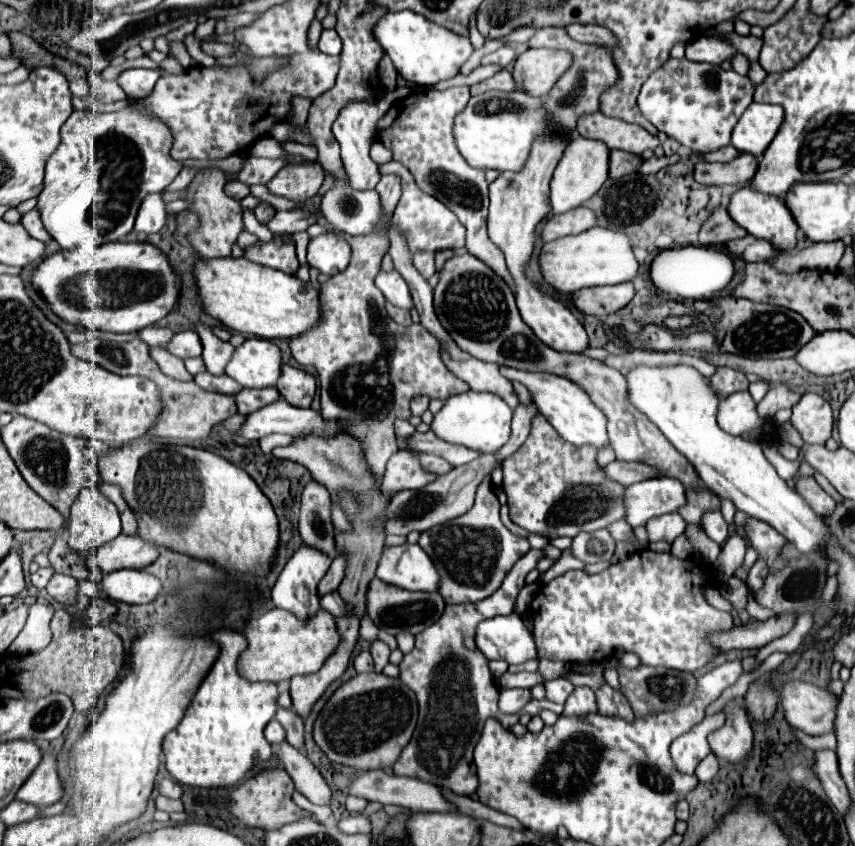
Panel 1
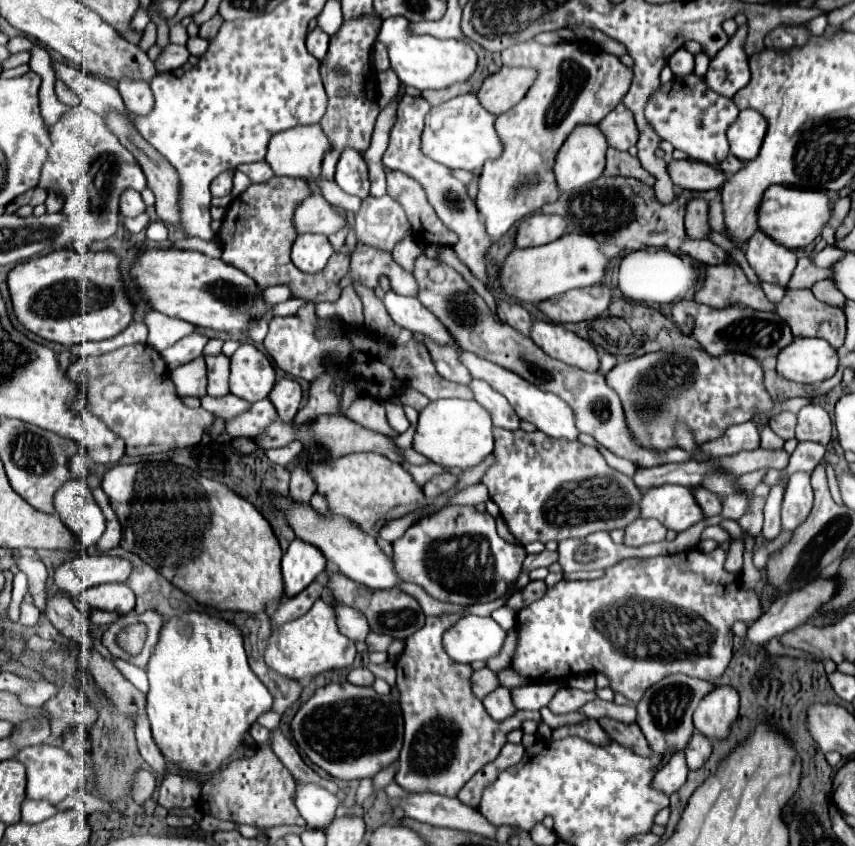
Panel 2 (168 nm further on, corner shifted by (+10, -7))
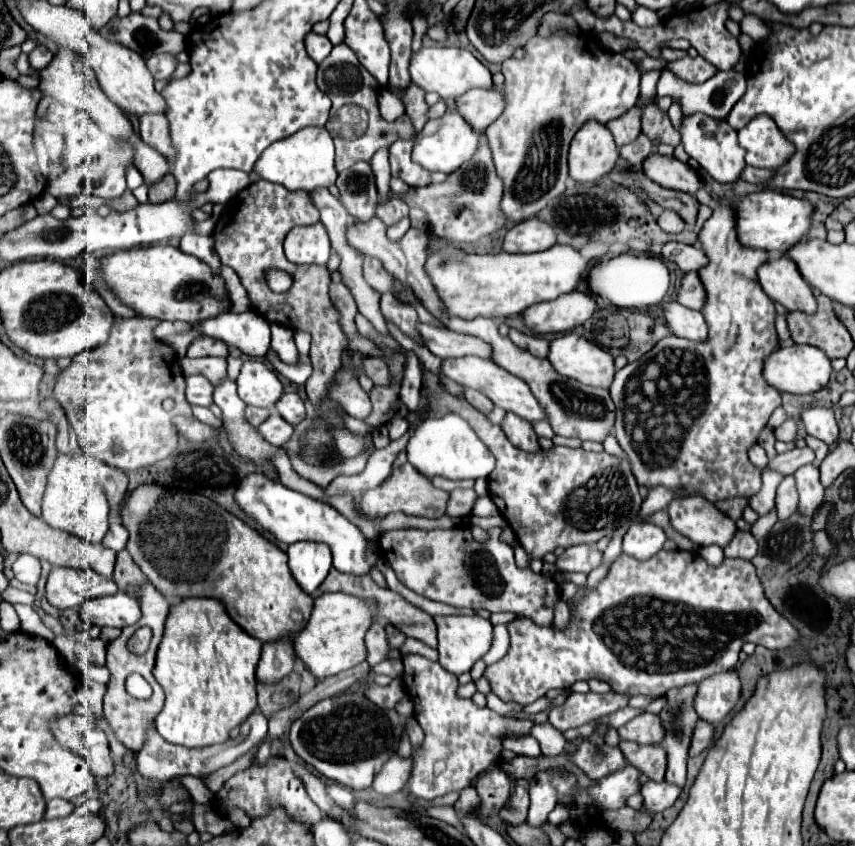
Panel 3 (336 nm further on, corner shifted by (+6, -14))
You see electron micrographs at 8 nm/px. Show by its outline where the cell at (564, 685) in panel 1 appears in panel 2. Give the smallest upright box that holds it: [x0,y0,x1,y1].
[548,687,596,715]

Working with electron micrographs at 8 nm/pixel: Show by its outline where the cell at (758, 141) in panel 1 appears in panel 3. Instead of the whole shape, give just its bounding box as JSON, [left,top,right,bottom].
[738,114,794,168]

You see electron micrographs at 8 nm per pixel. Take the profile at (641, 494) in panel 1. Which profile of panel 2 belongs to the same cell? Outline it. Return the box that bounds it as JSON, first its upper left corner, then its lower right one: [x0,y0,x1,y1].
[642,485,704,531]

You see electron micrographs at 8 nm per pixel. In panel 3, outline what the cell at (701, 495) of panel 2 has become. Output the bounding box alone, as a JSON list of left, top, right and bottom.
[714,498,748,520]

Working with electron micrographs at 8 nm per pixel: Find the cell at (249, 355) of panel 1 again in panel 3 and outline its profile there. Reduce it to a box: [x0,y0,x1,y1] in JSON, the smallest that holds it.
[236,358,282,408]

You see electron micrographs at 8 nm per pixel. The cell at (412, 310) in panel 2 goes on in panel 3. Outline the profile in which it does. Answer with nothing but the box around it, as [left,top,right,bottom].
[416,320,490,358]

